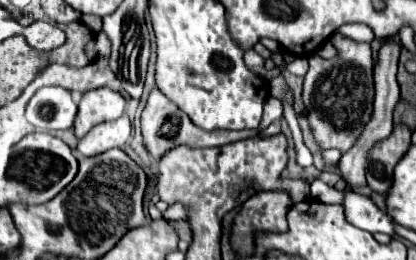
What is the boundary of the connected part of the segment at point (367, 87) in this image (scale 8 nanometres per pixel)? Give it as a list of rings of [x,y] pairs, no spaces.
[[[334,33],[330,41],[338,49],[338,55],[334,59],[322,59],[320,55],[310,57],[310,69],[304,77],[302,95],[318,145],[322,149],[334,147],[346,153],[354,145],[356,137],[362,133],[362,127],[370,117],[370,107],[374,99],[374,61],[368,43],[348,39],[340,33]]]

